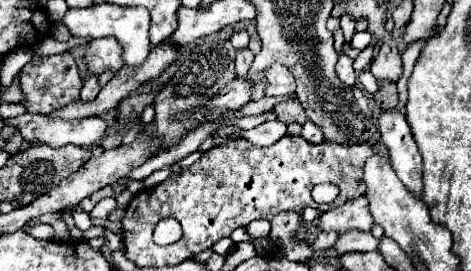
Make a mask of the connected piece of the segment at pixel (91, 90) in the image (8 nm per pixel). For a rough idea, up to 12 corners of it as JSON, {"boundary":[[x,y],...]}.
{"boundary":[[87,75],[81,99],[91,101],[99,93],[97,75]]}

